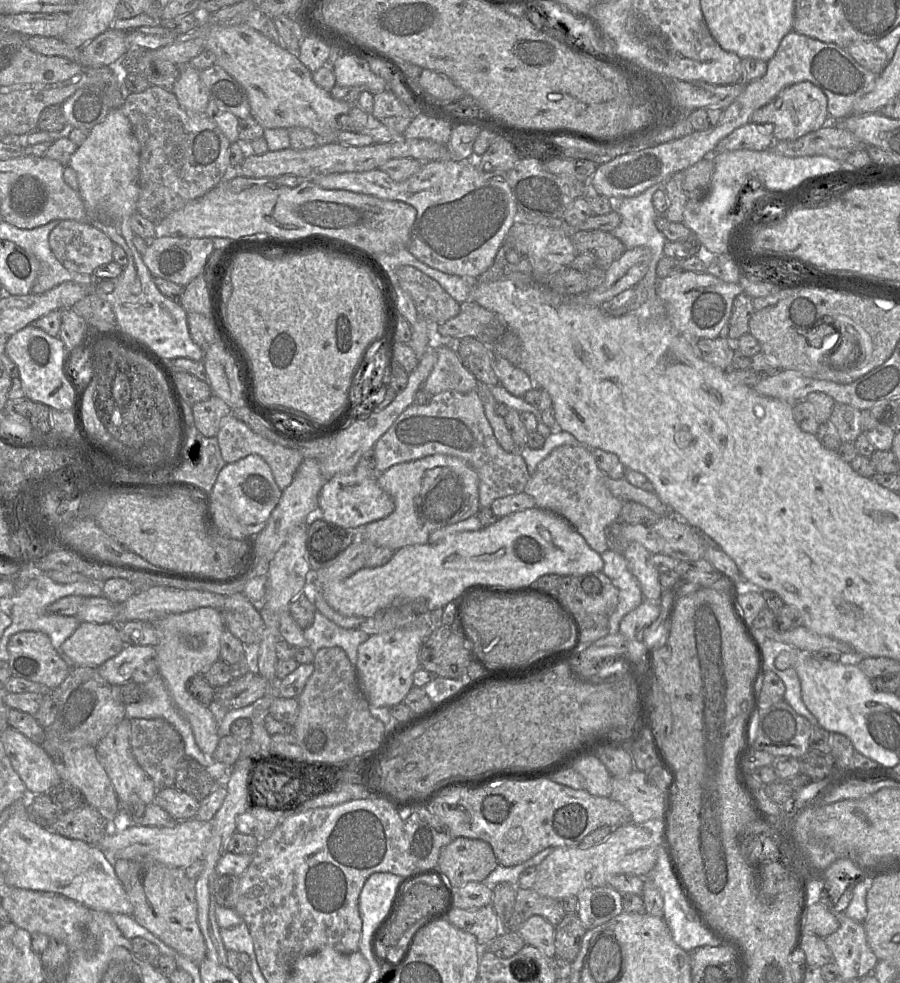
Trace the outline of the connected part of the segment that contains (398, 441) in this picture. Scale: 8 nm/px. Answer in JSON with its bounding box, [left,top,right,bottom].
[374,390,530,508]

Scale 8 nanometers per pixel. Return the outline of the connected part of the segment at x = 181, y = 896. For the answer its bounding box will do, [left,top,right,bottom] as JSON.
[122,860,206,965]

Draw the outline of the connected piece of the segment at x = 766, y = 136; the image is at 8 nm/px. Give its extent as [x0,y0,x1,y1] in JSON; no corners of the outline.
[715,122,774,152]

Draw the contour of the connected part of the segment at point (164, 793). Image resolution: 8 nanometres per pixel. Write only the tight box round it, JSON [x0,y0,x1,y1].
[154,787,200,821]

